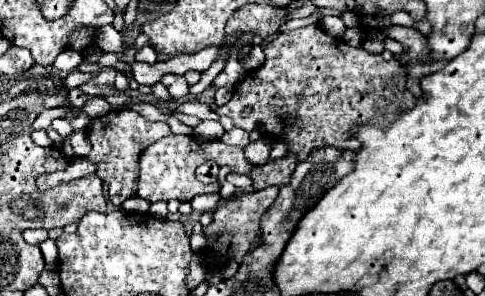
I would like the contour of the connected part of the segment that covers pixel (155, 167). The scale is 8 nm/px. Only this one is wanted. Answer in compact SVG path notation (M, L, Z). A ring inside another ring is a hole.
M169 134L167 138L161 138L159 142L147 146L139 158L141 174L137 182L137 196L145 198L149 202L169 202L171 198L177 198L181 202L191 202L197 194L215 194L221 190L221 182L203 184L195 178L195 168L203 162L215 162L219 166L229 166L235 174L249 174L255 164L251 164L243 152L241 146L229 146L221 142L219 138L201 142L195 136L185 134Z

